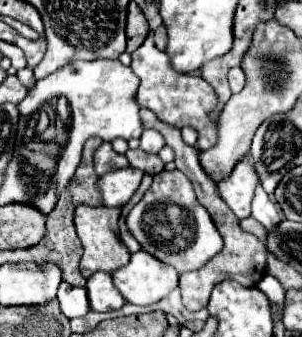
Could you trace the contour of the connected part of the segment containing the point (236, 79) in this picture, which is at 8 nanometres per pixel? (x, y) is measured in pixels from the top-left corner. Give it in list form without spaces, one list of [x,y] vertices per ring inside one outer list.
[[[231,68],[229,70],[229,86],[231,86],[233,94],[243,90],[243,86],[245,86],[245,74],[243,74],[241,68]]]

